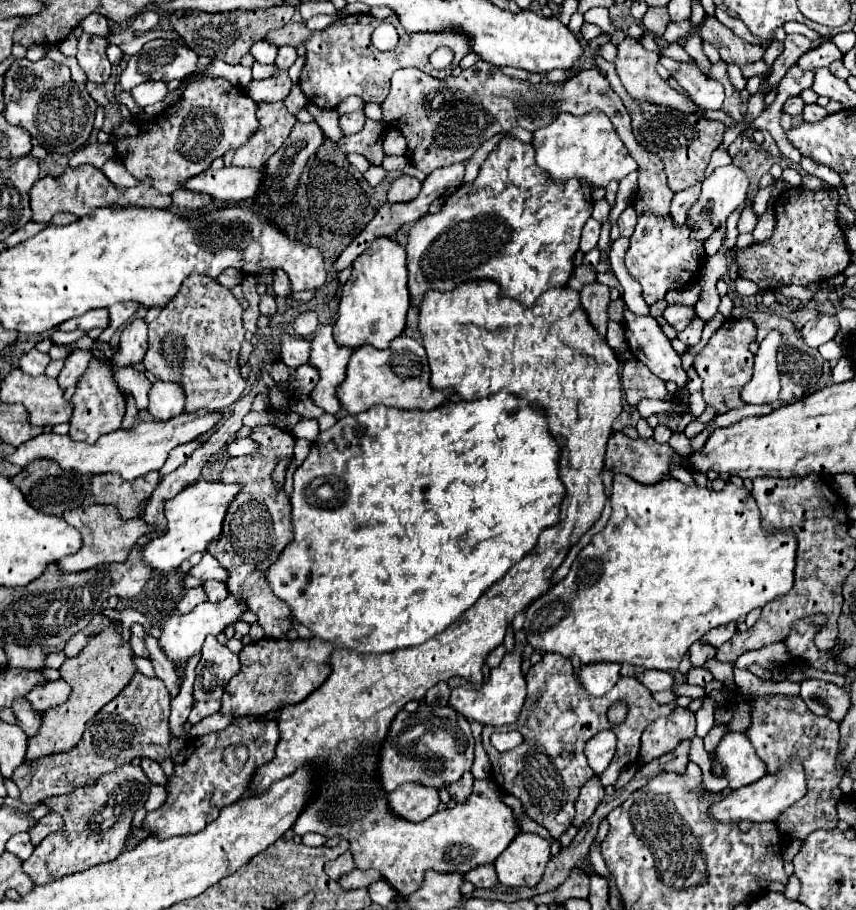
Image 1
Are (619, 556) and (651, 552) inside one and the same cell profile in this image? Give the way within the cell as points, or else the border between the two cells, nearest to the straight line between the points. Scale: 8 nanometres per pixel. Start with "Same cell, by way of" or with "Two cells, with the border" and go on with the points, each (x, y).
Same cell, by way of (635, 554)

